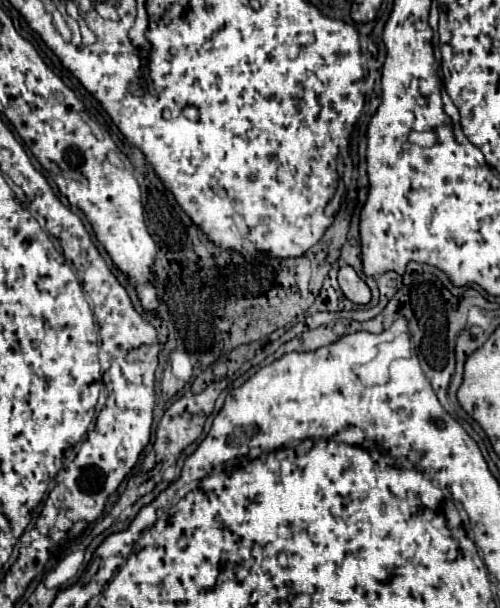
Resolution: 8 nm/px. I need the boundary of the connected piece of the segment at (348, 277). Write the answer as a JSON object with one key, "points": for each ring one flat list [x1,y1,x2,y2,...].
{"points":[[351,266,339,268,339,286,343,294,355,304,367,304,371,300,371,292,367,284,357,276,357,272]]}

